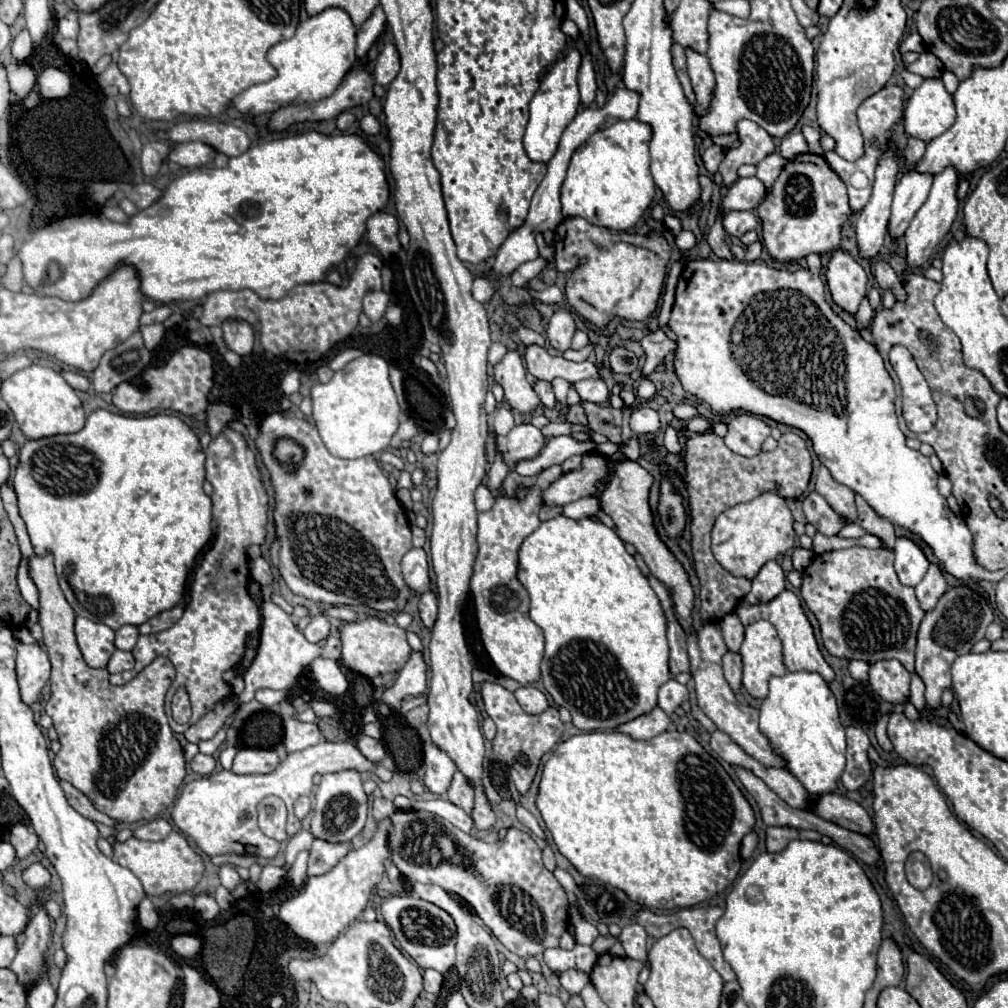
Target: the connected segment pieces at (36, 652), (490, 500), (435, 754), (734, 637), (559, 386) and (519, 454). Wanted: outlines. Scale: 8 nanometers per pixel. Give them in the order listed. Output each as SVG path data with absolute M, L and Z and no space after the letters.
M18 643L16 673L18 673L18 685L24 703L32 705L38 699L42 687L50 679L50 661L46 649L40 643L32 643L32 645Z
M480 485L478 489L476 489L476 509L478 509L478 513L482 513L482 511L490 511L492 509L492 505L494 505L494 497L492 497L492 493L484 487L484 485Z
M432 743L424 745L424 765L426 765L424 785L432 793L444 797L448 787L450 787L450 783L452 783L456 765L452 763L452 759L442 749L438 749Z
M732 611L720 619L720 629L722 629L722 637L724 637L728 649L738 651L742 645L742 639L744 639L744 625L742 625L740 617L736 615L736 611Z
M554 379L554 381L552 381L552 387L554 387L556 399L560 401L560 405L568 407L568 401L566 401L566 393L568 393L568 387L570 387L570 383L568 383L568 381L564 381L564 379Z
M530 423L516 425L508 435L496 437L496 451L504 457L504 463L514 469L522 459L532 459L544 447L544 435Z

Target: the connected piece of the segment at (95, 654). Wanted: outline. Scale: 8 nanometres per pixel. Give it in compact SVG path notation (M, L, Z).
M76 617L76 639L84 661L94 669L104 669L116 651L114 631L108 625Z

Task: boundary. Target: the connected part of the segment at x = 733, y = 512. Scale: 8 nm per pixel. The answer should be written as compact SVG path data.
M764 493L748 503L734 505L726 509L712 529L712 553L716 561L734 577L754 579L760 567L776 559L794 547L796 533L792 529L794 517L786 505L786 501L774 493Z

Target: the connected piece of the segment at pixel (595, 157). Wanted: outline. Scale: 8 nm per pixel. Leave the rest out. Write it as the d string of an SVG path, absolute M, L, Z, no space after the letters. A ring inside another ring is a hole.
M638 119L616 121L614 125L596 131L580 145L568 165L566 179L560 189L564 217L582 217L592 225L626 231L646 211L654 199L654 181L650 175L650 127Z

